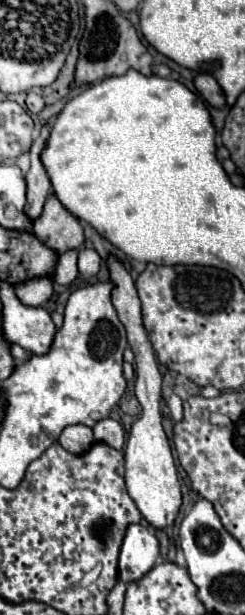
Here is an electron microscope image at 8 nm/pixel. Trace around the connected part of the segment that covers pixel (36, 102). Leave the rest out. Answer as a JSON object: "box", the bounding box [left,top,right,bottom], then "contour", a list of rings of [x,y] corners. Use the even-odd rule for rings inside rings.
{"box":[25,91,45,113],"contour":[[[29,91],[29,93],[27,93],[25,105],[27,105],[29,113],[39,113],[39,111],[45,107],[45,103],[43,103],[43,97],[41,97],[37,91]]]}

